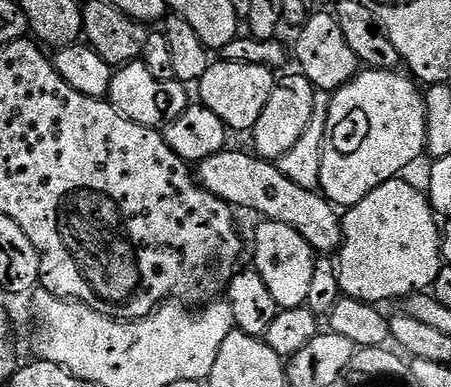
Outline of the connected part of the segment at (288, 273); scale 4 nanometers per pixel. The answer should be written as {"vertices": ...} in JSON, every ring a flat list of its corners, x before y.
{"vertices":[[277,221,259,222,256,229,256,246,252,249,254,268,262,275,262,283,270,287,270,295,280,304,281,309,293,309,304,305,310,295,310,279,314,279,314,251,298,231,286,227,286,223]]}

